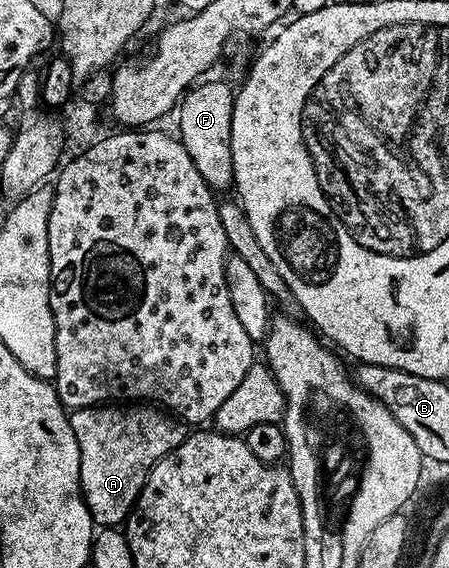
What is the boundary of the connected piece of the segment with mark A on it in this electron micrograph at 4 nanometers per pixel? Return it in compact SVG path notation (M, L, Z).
M105 403L85 409L71 410L72 430L78 439L80 452L80 494L84 497L93 522L100 527L120 527L128 520L138 495L152 468L174 447L188 436L190 429L185 422L169 415L163 408L148 403Z

